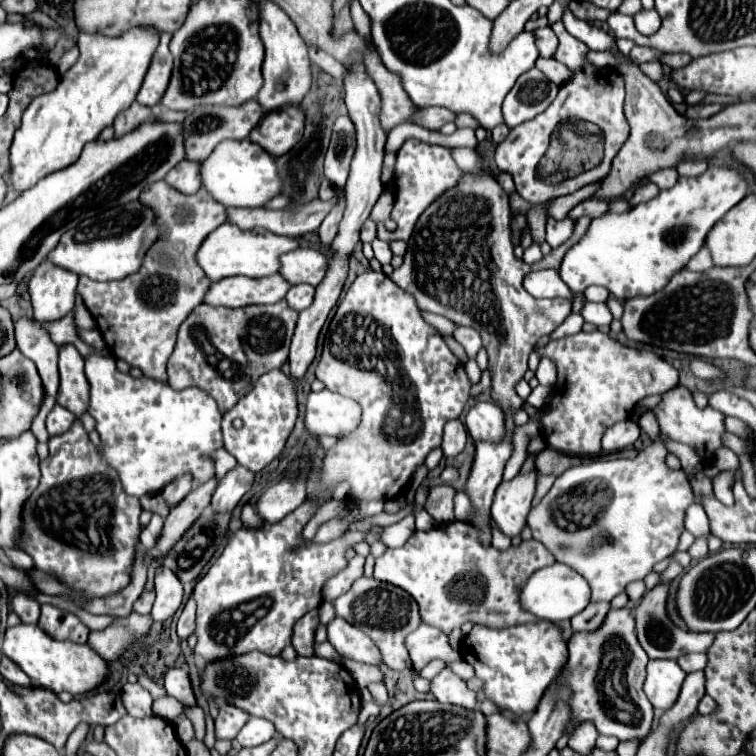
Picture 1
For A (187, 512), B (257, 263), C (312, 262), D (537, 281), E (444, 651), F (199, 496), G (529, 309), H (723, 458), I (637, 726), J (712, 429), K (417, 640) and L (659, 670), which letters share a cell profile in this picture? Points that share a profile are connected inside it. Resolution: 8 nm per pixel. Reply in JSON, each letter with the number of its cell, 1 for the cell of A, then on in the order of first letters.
{"A":1,"B":2,"C":3,"D":4,"E":5,"F":1,"G":6,"H":7,"I":8,"J":9,"K":5,"L":10}

